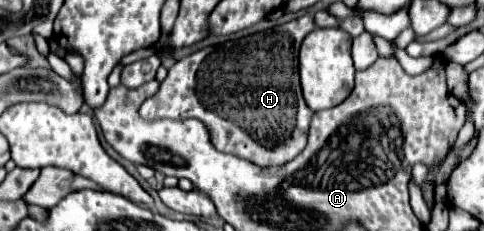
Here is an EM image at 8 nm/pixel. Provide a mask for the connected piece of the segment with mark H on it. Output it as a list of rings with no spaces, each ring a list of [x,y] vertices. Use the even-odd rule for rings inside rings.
[[[301,16],[277,28],[257,32],[247,38],[239,38],[237,42],[225,42],[219,46],[207,46],[197,50],[181,60],[177,60],[167,78],[161,82],[159,90],[141,104],[139,114],[147,120],[157,118],[197,118],[210,131],[214,146],[227,154],[241,156],[261,168],[279,166],[293,160],[307,144],[307,130],[313,112],[305,104],[299,88],[299,46],[303,38],[315,28],[311,16]]]

